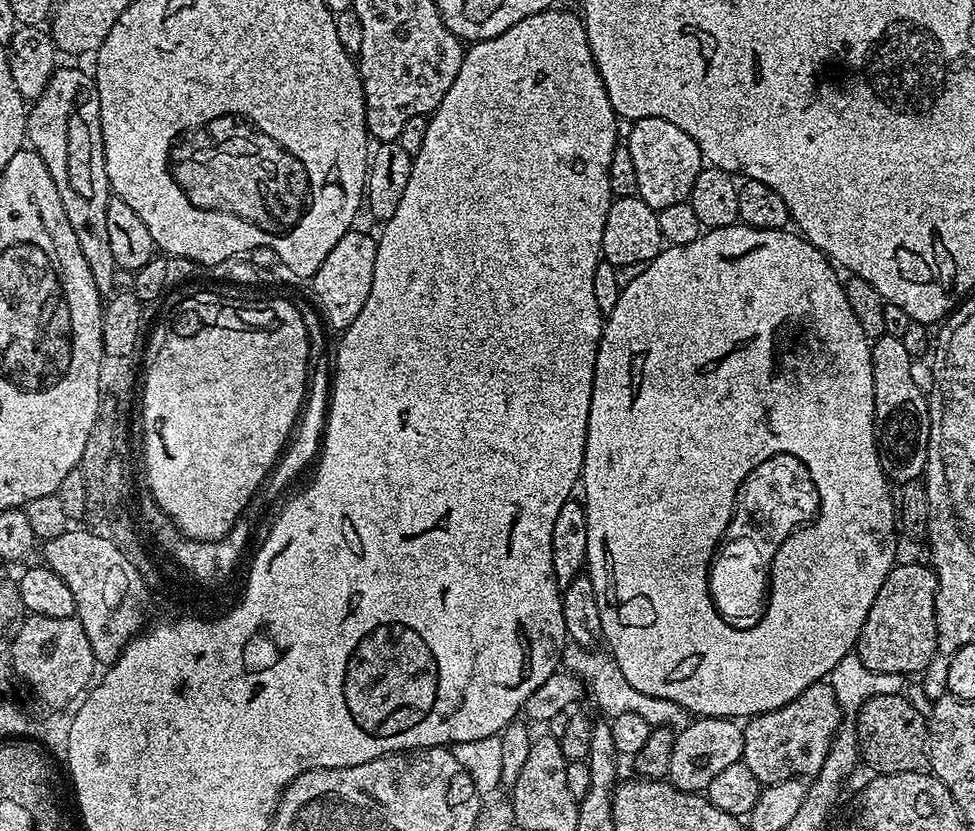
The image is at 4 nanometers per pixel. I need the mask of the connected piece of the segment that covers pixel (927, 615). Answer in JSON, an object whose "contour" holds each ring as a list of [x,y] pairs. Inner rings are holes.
{"contour":[[[927,563],[897,564],[892,573],[882,582],[882,590],[878,590],[878,598],[874,598],[874,606],[870,606],[870,614],[866,614],[866,622],[862,626],[860,636],[856,640],[854,653],[862,660],[862,664],[872,671],[882,674],[898,674],[907,677],[910,672],[923,673],[928,663],[938,654],[936,639],[936,591],[938,578]]]}

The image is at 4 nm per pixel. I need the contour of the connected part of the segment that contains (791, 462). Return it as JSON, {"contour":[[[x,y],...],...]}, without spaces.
{"contour":[[[778,456],[776,460],[764,464],[764,468],[757,468],[752,474],[752,480],[748,480],[748,488],[744,488],[744,500],[752,500],[752,504],[760,504],[760,516],[776,516],[776,524],[780,524],[780,528],[776,528],[776,524],[768,524],[768,520],[765,521],[764,526],[760,525],[760,520],[751,520],[748,523],[757,534],[760,534],[761,545],[769,552],[777,550],[795,529],[811,523],[819,513],[820,506],[817,487],[810,478],[808,468],[800,468],[800,464],[796,464],[796,457],[790,456]]]}

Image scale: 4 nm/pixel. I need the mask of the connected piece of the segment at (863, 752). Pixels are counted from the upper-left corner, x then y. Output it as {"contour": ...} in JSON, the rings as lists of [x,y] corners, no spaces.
{"contour":[[[878,694],[861,706],[856,721],[856,743],[859,755],[876,774],[906,774],[929,771],[928,722],[904,694]]]}

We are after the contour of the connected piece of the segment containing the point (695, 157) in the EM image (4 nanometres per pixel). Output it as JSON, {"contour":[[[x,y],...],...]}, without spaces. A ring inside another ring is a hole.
{"contour":[[[642,118],[631,125],[626,147],[630,150],[630,158],[634,158],[634,170],[638,173],[638,195],[646,202],[646,206],[657,210],[666,206],[674,206],[674,202],[688,199],[694,186],[694,178],[698,178],[702,167],[702,157],[694,138],[686,134],[686,130],[678,130],[674,122],[666,122],[666,118]]]}

